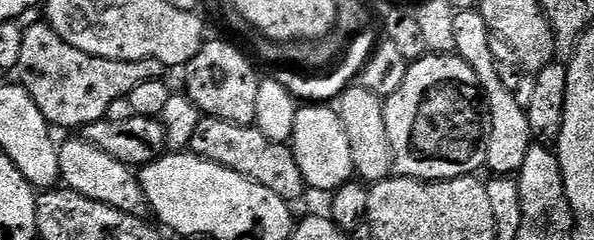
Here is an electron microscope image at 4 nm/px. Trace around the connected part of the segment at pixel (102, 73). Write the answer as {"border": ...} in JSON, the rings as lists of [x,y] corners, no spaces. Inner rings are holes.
{"border":[[[46,21],[23,29],[17,79],[29,97],[37,101],[37,109],[45,113],[47,122],[55,129],[81,129],[93,121],[106,119],[113,101],[130,97],[141,81],[163,79],[164,75],[163,63],[156,59],[126,63],[81,53],[81,49],[73,49],[73,45],[66,43]]]}

